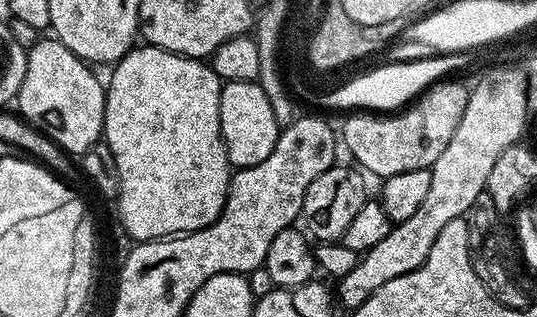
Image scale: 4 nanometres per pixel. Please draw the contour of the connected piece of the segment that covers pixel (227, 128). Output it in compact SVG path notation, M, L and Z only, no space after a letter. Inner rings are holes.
M229 81L223 85L219 100L221 115L221 135L227 152L227 162L235 169L248 169L261 159L266 159L269 151L277 143L281 128L273 117L272 104L257 81Z

